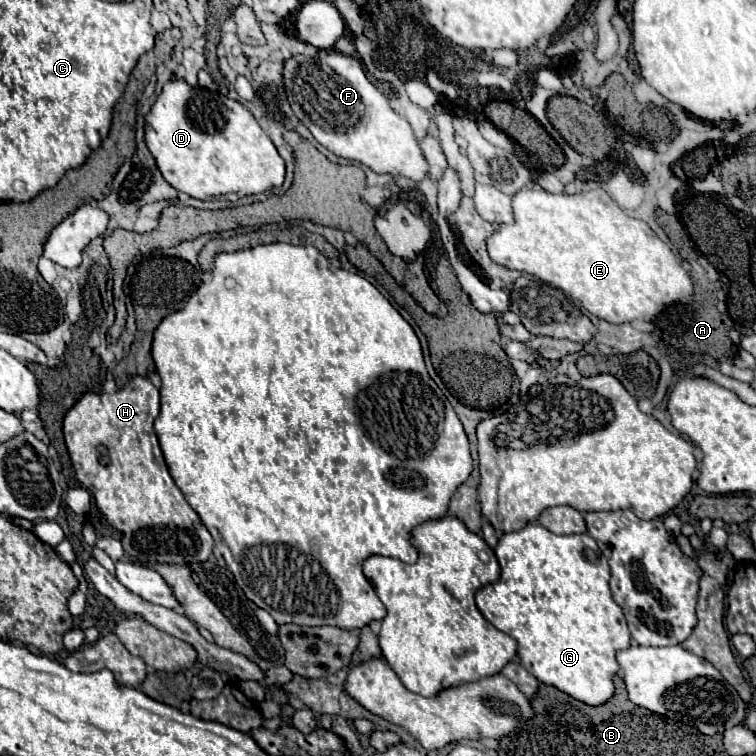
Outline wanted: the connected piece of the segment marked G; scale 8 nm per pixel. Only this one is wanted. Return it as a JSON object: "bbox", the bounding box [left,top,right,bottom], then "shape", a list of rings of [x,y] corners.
{"bbox":[476,524,630,706],"shape":[[[528,524],[526,528],[522,528],[520,532],[510,532],[510,534],[504,534],[498,542],[498,546],[494,548],[494,554],[498,558],[498,564],[500,564],[500,580],[494,582],[494,584],[488,584],[484,590],[480,590],[476,594],[476,604],[478,604],[478,610],[482,612],[482,616],[492,624],[496,626],[498,630],[510,634],[516,642],[518,642],[518,658],[520,658],[520,664],[532,672],[532,676],[536,676],[542,684],[550,684],[554,688],[560,688],[562,692],[568,692],[568,696],[584,702],[584,704],[590,704],[590,706],[600,706],[600,704],[606,704],[612,696],[614,696],[614,674],[620,670],[620,664],[616,660],[616,652],[618,650],[624,650],[630,646],[630,630],[628,630],[628,624],[626,624],[626,618],[624,618],[624,612],[622,608],[614,602],[612,598],[612,592],[610,592],[610,586],[608,586],[608,580],[610,580],[610,570],[608,570],[608,564],[606,564],[606,556],[600,552],[598,544],[588,536],[588,534],[570,534],[570,536],[556,536],[552,534],[548,528],[540,526],[540,524]]]}

